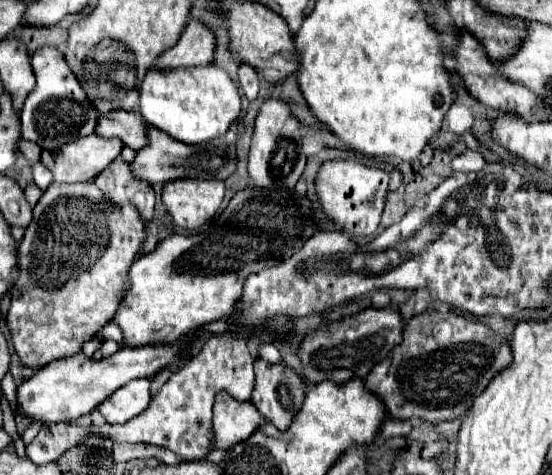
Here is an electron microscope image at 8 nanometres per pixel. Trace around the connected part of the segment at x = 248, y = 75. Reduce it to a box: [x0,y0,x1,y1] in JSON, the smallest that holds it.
[238,64,260,100]

